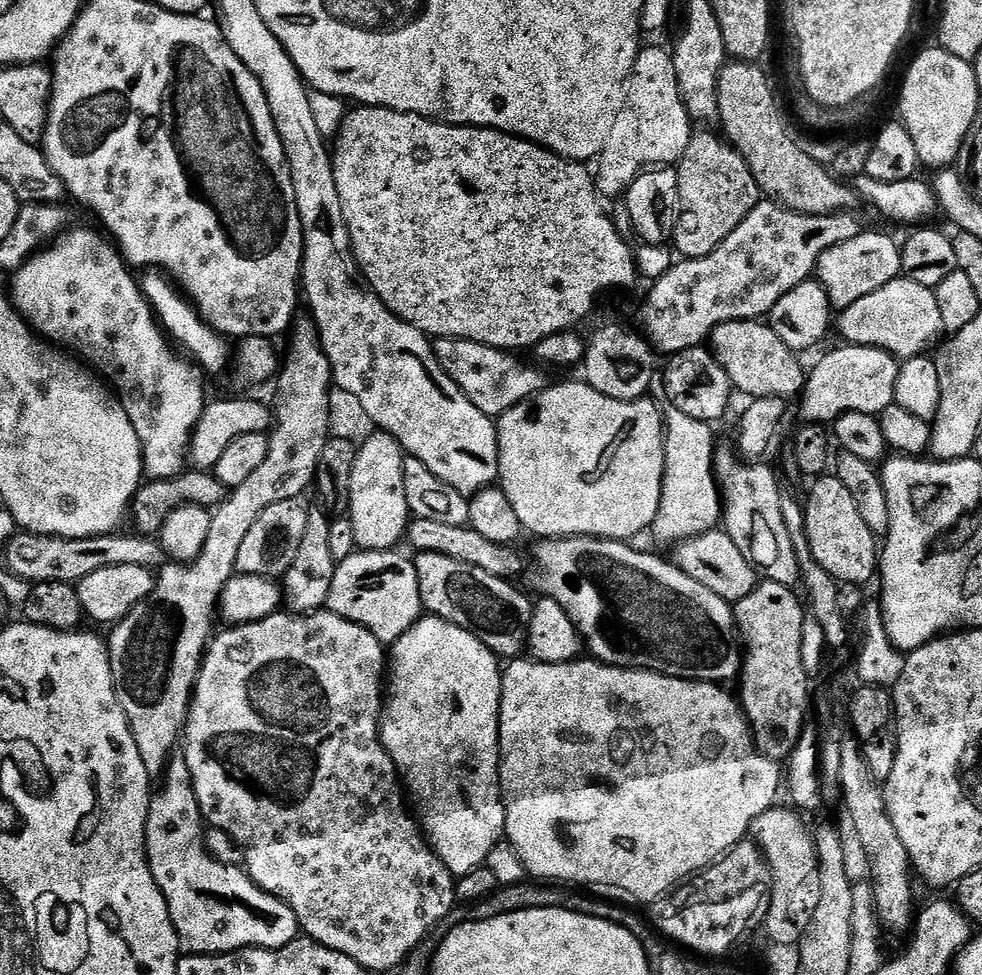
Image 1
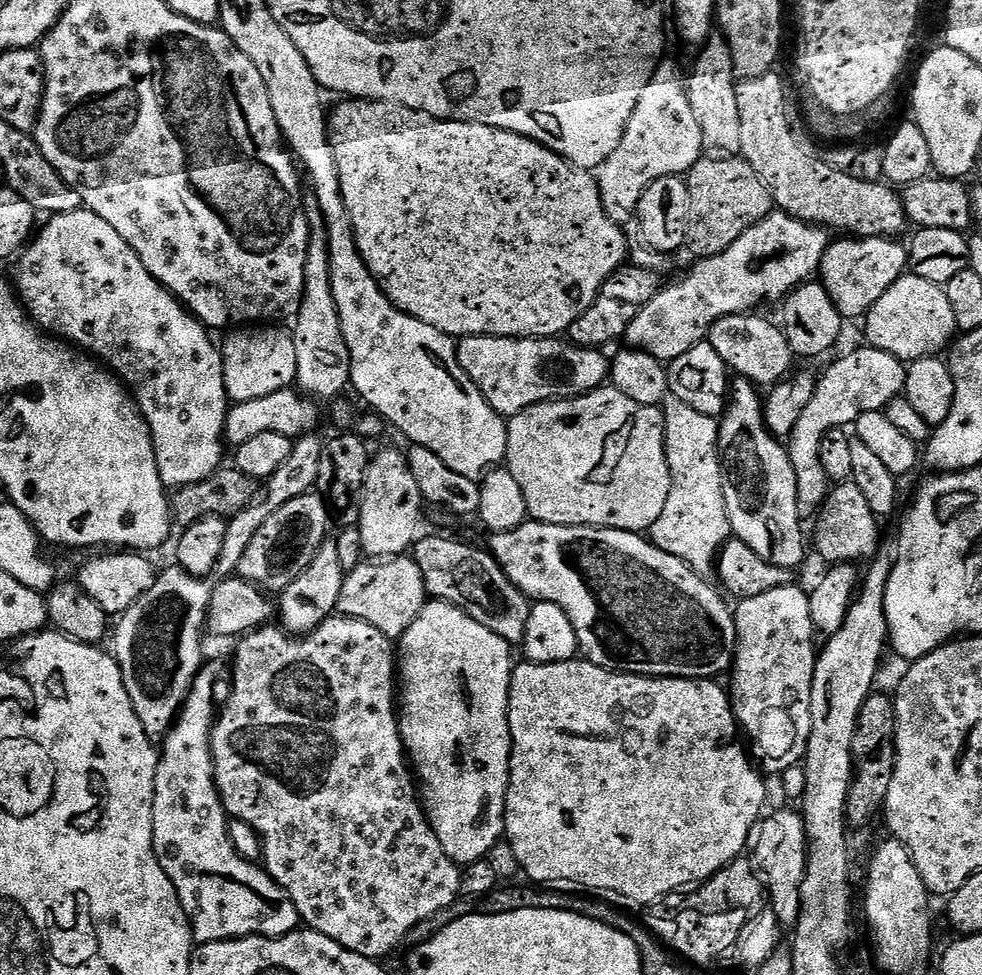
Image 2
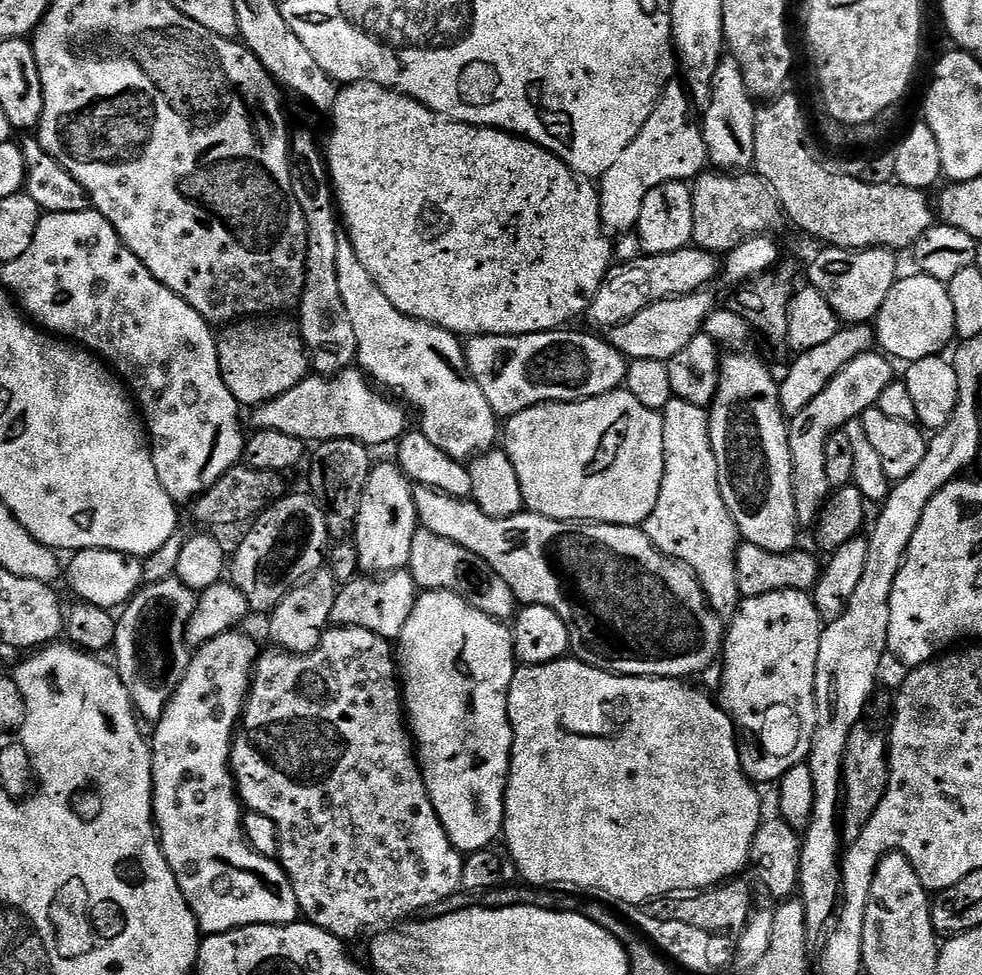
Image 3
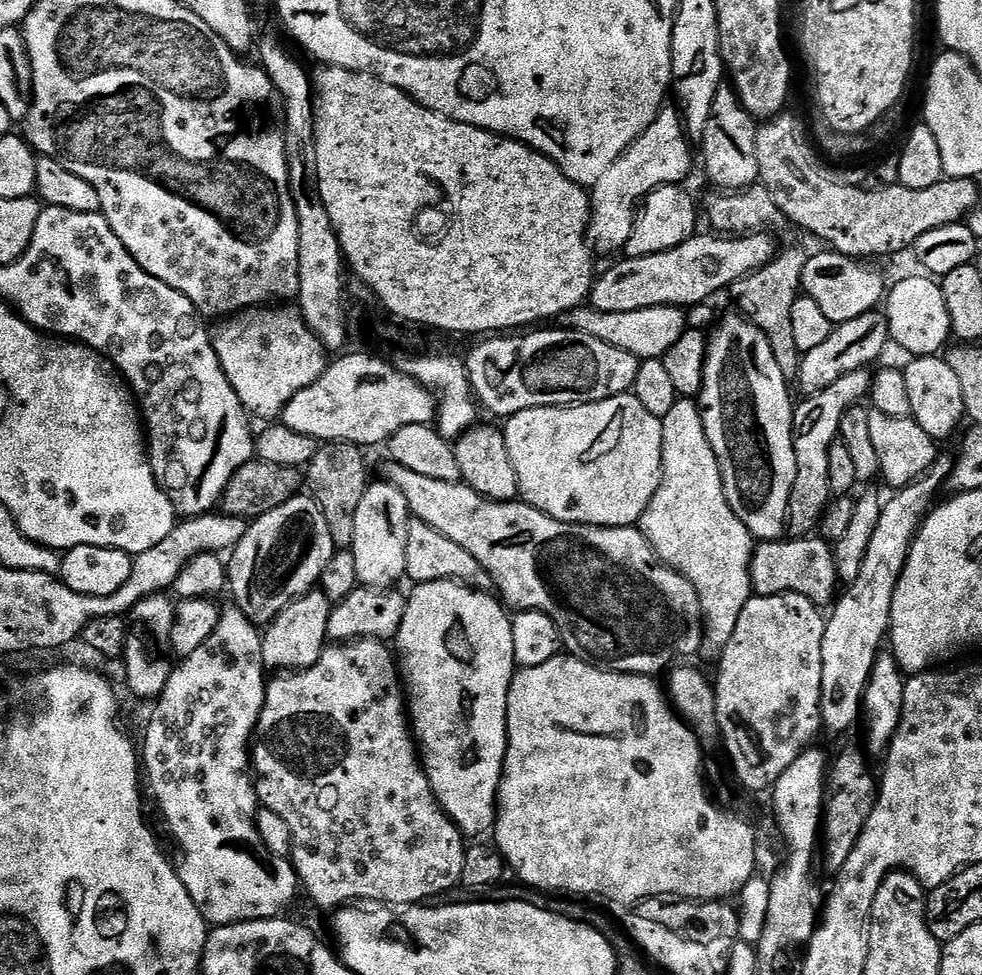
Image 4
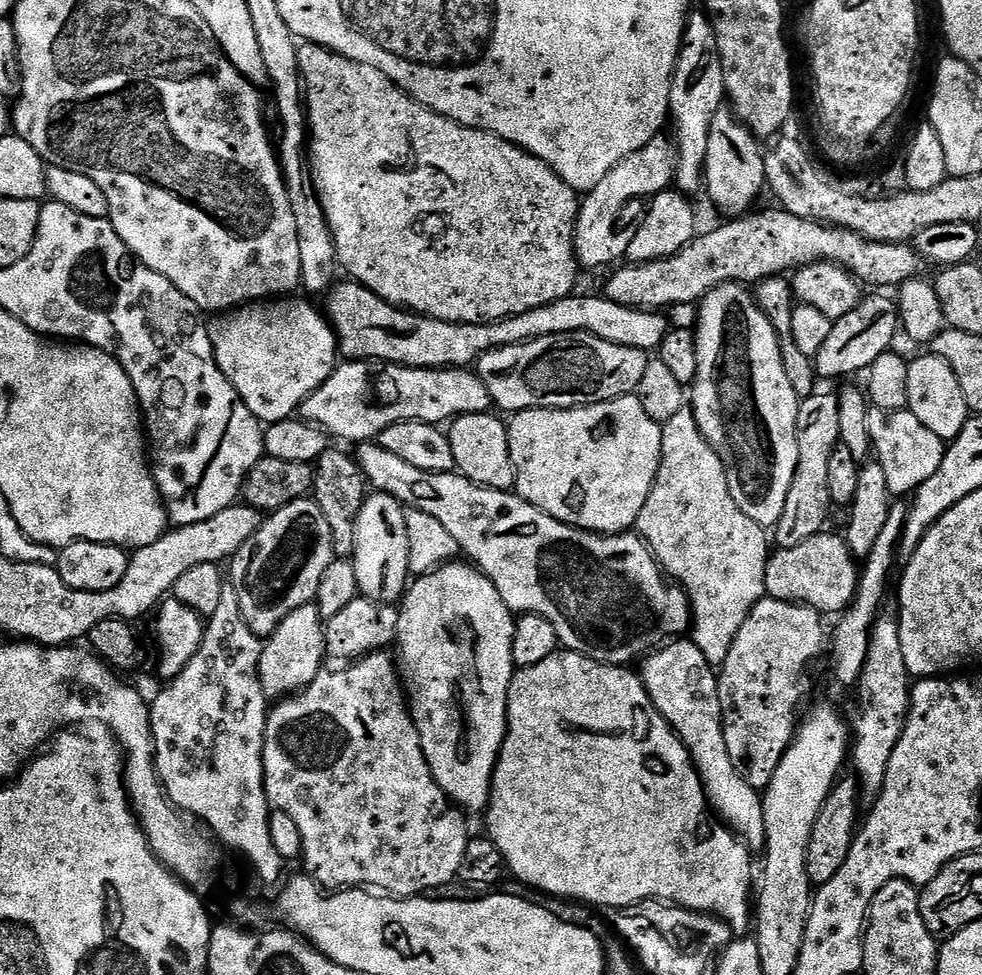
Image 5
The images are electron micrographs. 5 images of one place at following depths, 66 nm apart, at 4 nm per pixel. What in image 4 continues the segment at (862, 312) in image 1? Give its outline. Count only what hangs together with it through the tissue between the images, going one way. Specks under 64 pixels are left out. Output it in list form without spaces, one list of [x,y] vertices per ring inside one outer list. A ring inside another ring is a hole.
[[[919,275],[902,279],[887,293],[884,313],[888,319],[889,337],[913,357],[939,355],[952,336],[949,311],[940,284],[929,275]]]

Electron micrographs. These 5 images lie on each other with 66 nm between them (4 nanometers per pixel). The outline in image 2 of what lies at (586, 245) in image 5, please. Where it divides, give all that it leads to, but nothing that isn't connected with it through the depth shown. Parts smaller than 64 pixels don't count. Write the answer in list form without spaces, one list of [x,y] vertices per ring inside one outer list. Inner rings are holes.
[[[672,64],[655,65],[651,73],[652,81],[645,83],[638,94],[638,102],[630,114],[630,120],[626,122],[626,128],[621,136],[621,141],[613,148],[613,153],[595,169],[596,185],[600,191],[600,197],[604,207],[609,213],[616,211],[631,213],[646,190],[650,182],[656,182],[658,178],[667,176],[683,177],[699,161],[706,152],[704,135],[698,126],[698,118],[694,110],[690,110],[688,93],[685,85],[676,81],[676,68]]]

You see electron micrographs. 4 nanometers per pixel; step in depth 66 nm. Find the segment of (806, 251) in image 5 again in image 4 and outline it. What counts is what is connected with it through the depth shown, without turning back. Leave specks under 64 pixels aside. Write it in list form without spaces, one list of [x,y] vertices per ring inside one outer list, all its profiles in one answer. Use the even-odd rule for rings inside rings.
[[[697,234],[682,242],[682,246],[674,246],[674,250],[662,250],[662,254],[646,254],[645,256],[628,256],[617,264],[612,264],[604,273],[595,277],[590,297],[591,307],[600,312],[610,314],[626,314],[630,310],[646,310],[654,306],[689,309],[692,305],[703,304],[715,292],[724,292],[732,284],[744,276],[750,275],[759,268],[770,263],[778,252],[778,246],[768,234],[745,234],[729,238],[724,234]]]

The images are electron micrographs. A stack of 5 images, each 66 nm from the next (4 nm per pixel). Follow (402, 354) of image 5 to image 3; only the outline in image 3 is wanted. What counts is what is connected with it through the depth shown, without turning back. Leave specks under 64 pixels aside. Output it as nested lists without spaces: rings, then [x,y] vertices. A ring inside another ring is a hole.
[[[711,291],[692,292],[689,296],[675,296],[657,304],[646,306],[634,318],[607,329],[606,339],[629,361],[663,360],[667,362],[683,350],[690,338],[701,335],[703,320],[714,309]]]

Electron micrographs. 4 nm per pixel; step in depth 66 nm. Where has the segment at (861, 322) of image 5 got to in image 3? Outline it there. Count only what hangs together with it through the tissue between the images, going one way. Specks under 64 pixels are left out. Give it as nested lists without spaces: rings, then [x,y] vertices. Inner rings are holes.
[[[871,323],[854,324],[851,326],[841,327],[840,331],[830,338],[822,346],[814,346],[814,350],[806,350],[795,357],[796,361],[788,368],[784,380],[779,381],[780,385],[780,405],[784,411],[785,417],[791,418],[797,416],[830,382],[839,372],[844,369],[850,362],[854,362],[856,356],[862,355],[863,352],[873,351],[877,347],[876,329]]]

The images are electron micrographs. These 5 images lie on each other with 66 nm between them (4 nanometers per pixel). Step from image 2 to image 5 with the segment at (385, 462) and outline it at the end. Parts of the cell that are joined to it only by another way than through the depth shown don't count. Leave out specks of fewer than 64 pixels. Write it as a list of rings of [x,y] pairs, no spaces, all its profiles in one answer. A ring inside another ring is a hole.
[[[376,492],[369,495],[358,514],[356,554],[351,557],[351,562],[354,574],[358,574],[358,586],[363,599],[395,605],[410,583],[405,511],[404,505],[393,496]]]

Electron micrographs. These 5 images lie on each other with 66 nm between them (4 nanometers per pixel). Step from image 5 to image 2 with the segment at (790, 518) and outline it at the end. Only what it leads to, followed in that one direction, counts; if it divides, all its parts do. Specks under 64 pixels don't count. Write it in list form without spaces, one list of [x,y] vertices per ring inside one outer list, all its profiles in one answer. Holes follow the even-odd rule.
[[[863,347],[834,361],[824,373],[819,373],[806,410],[802,410],[802,418],[798,418],[791,436],[787,437],[786,447],[796,475],[796,501],[801,517],[815,517],[830,491],[830,481],[820,461],[820,442],[824,435],[835,428],[855,425],[863,412],[881,411],[888,401],[903,393],[906,368],[902,361],[881,349]]]

